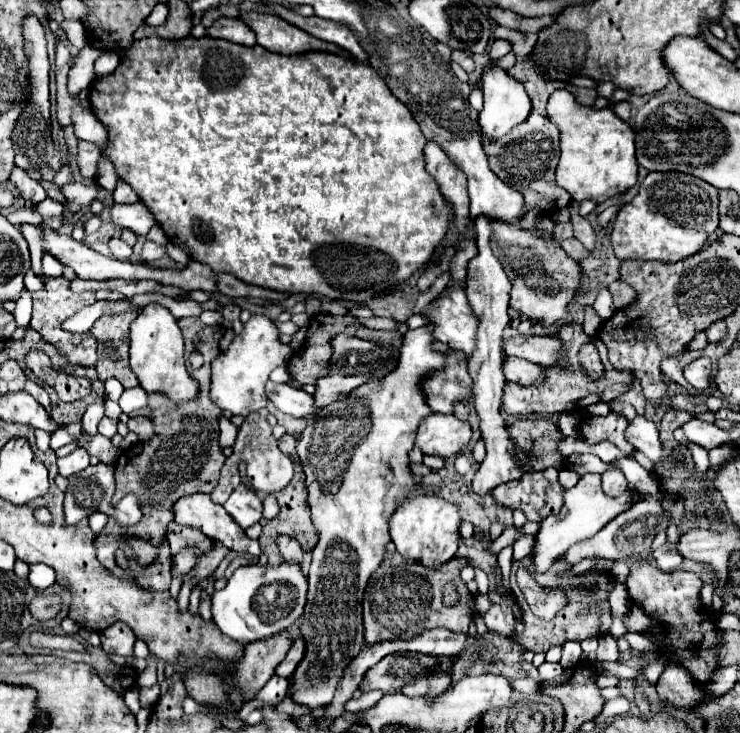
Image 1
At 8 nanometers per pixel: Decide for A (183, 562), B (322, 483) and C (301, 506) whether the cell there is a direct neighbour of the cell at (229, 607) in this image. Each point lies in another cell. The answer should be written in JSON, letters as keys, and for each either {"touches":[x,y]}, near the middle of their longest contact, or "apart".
{"A":"apart","B":{"touches":[306,597]},"C":{"touches":[275,565]}}

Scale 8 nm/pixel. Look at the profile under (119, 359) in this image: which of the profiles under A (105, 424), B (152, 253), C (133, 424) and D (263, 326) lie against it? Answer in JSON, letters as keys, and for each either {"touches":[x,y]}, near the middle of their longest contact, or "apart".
{"A":"apart","B":"apart","C":"apart","D":"apart"}

